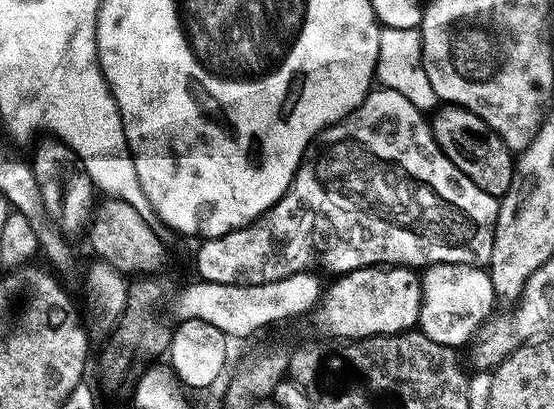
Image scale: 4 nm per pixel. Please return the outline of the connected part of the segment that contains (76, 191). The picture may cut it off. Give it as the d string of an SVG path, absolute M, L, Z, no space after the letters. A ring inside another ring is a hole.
M59 141L44 142L48 143L42 144L37 149L36 160L31 160L30 163L40 190L40 200L44 203L44 210L65 236L76 235L79 231L81 234L90 222L90 212L94 207L92 183L88 180L88 174L78 166L76 156L65 143Z

